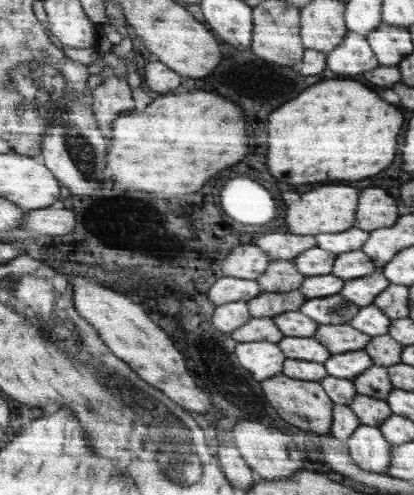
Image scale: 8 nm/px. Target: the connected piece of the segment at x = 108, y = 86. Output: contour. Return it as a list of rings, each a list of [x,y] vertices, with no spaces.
[[[108,71],[99,74],[103,76],[103,81],[92,90],[91,108],[99,130],[107,138],[111,134],[111,124],[121,112],[133,110],[133,96],[131,88],[125,82],[126,78],[117,78],[117,75],[109,75]]]

